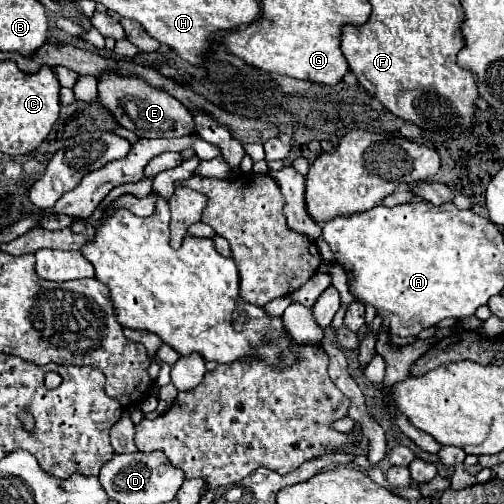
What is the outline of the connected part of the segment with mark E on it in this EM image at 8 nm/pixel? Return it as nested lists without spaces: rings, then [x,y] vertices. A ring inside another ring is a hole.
[[[104,73],[98,77],[98,101],[102,107],[106,107],[108,113],[126,127],[128,131],[136,133],[140,139],[156,139],[156,137],[184,137],[194,133],[194,117],[192,113],[178,103],[170,93],[164,89],[154,89],[152,85],[146,85],[140,77],[134,75],[122,75],[122,73]]]

